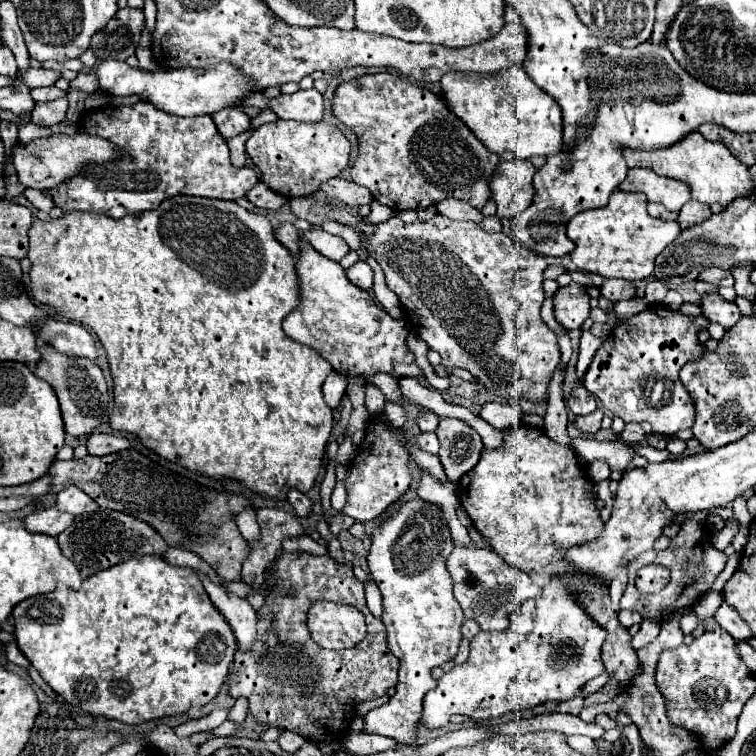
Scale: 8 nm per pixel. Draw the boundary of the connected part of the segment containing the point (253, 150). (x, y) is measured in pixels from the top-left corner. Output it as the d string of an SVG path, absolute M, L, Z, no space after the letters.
M278 119L274 123L260 125L246 141L246 151L254 165L262 171L264 183L284 197L308 197L320 189L320 185L348 165L352 143L332 123L298 123Z

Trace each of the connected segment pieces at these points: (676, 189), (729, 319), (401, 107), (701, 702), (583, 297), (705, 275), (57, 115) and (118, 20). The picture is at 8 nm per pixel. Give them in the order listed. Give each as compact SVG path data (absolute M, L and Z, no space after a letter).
M634 167L628 177L620 183L620 191L638 191L648 197L648 201L662 203L670 211L680 211L680 207L690 199L690 189L682 181L662 177L652 169Z
M710 295L702 299L702 315L712 321L712 323L720 323L724 329L730 329L738 319L740 319L740 309L732 303L726 301L718 295Z
M394 73L364 75L348 83L340 83L334 101L334 115L358 137L358 159L352 167L352 181L370 189L372 197L382 205L402 211L402 209L426 209L442 199L454 197L482 209L490 197L488 183L500 159L490 153L468 129L468 125L458 119L446 103L432 91L416 87Z
M724 629L706 631L690 645L664 651L656 669L656 685L666 697L674 725L696 733L712 749L734 737L738 715L752 697L752 673L734 653L734 639Z
M574 281L566 287L560 287L554 295L554 317L568 331L580 329L590 317L590 297L586 289Z
M708 267L706 271L702 271L698 275L700 281L706 281L706 283L712 283L716 287L732 287L734 285L734 277L730 271L726 269L720 269L720 267Z
M54 99L48 103L36 103L32 111L32 123L40 127L52 127L64 121L68 109L68 99Z
M124 7L112 17L104 33L92 37L92 49L98 59L126 61L134 55L144 29L144 11Z

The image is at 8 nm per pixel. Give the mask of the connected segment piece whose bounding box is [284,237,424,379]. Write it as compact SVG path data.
M302 237L296 255L296 275L300 285L300 305L284 319L284 333L288 337L318 349L320 355L346 377L370 377L376 371L386 371L398 379L424 379L422 369L406 347L408 327L404 321L392 319L374 303L368 291L358 289L348 281L340 263L318 255L318 251Z

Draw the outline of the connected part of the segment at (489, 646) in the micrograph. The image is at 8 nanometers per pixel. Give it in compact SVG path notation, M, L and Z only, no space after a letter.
M552 577L550 583L544 585L540 597L524 601L524 605L516 613L512 613L508 629L494 633L480 631L470 641L468 661L462 665L454 665L438 679L436 687L426 693L420 723L428 729L438 729L446 727L452 715L466 715L470 719L490 719L500 717L508 711L534 707L546 701L568 701L576 697L576 691L588 679L594 679L604 671L600 659L600 647L604 639L606 629L584 611L578 601L578 591L572 589L572 583L562 577Z

